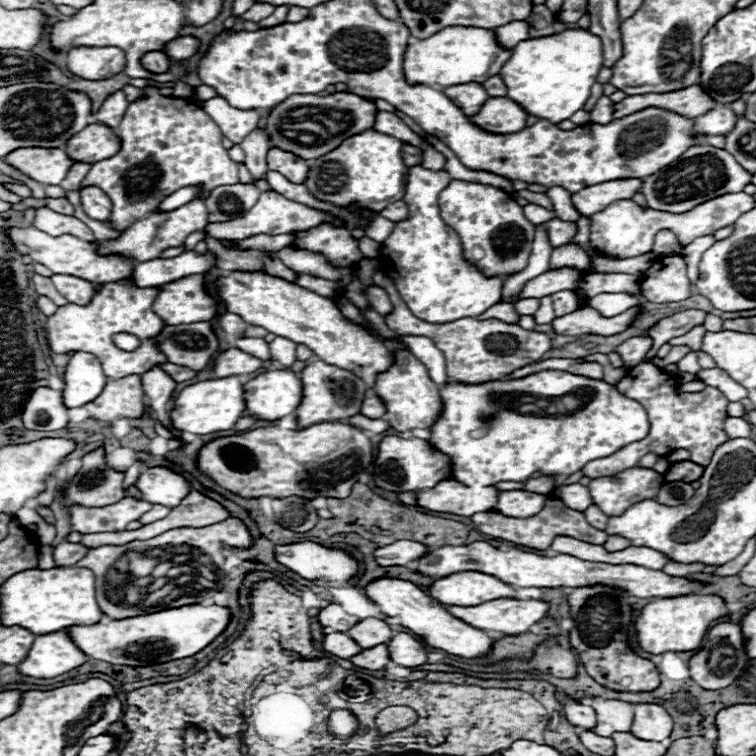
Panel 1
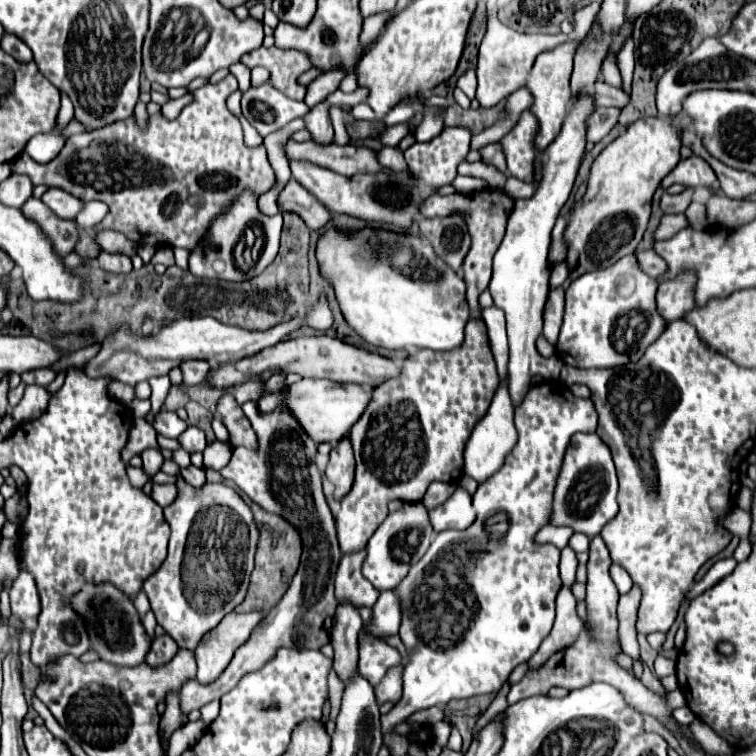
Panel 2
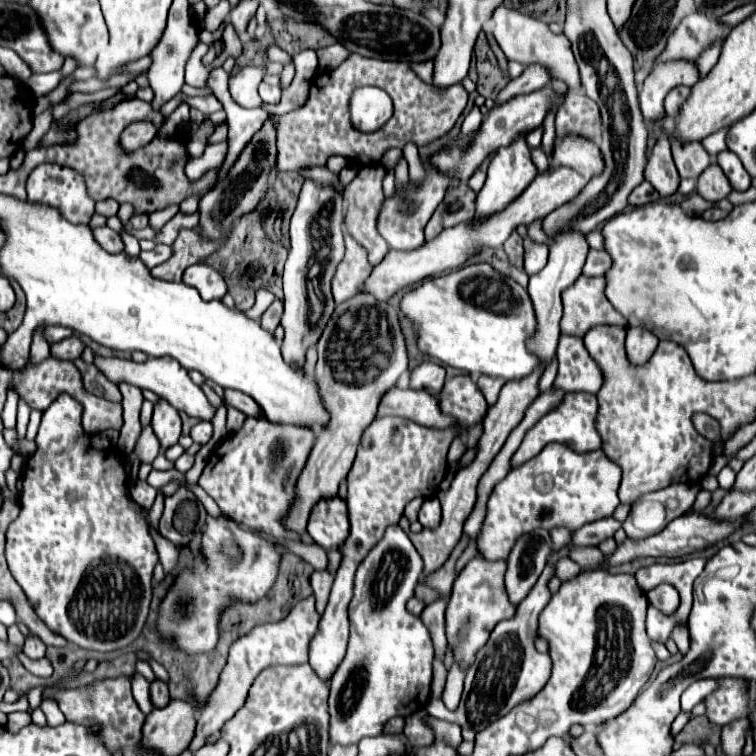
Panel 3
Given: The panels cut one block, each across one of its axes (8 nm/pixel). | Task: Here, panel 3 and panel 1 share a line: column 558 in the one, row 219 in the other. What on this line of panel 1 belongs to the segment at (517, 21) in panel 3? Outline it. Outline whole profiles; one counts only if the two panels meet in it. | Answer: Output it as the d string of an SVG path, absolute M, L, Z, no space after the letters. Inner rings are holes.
M40 208L36 212L36 218L34 218L34 226L50 236L60 236L60 234L72 234L80 240L86 240L86 242L92 242L96 240L92 230L78 218L74 216L64 216L64 214L56 214L54 210L50 208Z

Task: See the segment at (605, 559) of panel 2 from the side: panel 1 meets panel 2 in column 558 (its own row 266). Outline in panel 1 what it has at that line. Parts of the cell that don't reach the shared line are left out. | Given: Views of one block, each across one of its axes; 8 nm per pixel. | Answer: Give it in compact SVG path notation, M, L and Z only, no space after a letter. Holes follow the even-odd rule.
M682 256L658 258L640 280L642 296L648 302L666 304L680 302L692 296L690 280L686 276L686 262Z

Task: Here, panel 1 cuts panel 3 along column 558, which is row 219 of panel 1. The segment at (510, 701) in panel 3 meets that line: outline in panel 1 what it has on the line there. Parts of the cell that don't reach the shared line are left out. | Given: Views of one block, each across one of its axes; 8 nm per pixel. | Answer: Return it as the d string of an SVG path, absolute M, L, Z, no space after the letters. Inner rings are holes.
M552 218L552 220L546 222L546 230L548 230L548 238L550 238L552 248L558 248L558 246L562 246L568 240L574 238L576 224L570 224L570 222L562 222L558 218Z

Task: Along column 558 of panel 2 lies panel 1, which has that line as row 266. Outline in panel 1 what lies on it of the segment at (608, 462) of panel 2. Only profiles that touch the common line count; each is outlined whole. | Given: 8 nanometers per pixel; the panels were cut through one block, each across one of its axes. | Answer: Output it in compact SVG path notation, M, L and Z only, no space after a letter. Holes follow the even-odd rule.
M452 180L446 190L442 190L438 198L440 210L442 210L442 220L452 226L462 242L462 252L464 258L476 266L484 276L510 276L526 268L528 256L532 252L532 242L534 242L534 224L524 218L522 206L504 190L490 186L490 184L476 184L476 182L464 182L464 180Z

